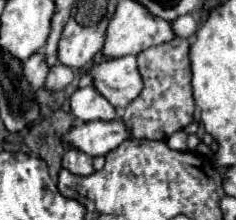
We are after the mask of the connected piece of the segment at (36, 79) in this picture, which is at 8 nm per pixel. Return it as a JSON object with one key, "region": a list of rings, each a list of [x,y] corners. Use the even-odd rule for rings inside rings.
{"region":[[[36,52],[32,54],[26,62],[24,62],[24,70],[22,74],[26,74],[26,82],[30,82],[30,86],[34,86],[34,90],[40,90],[44,86],[44,80],[48,76],[48,64],[44,60],[44,54]]]}

